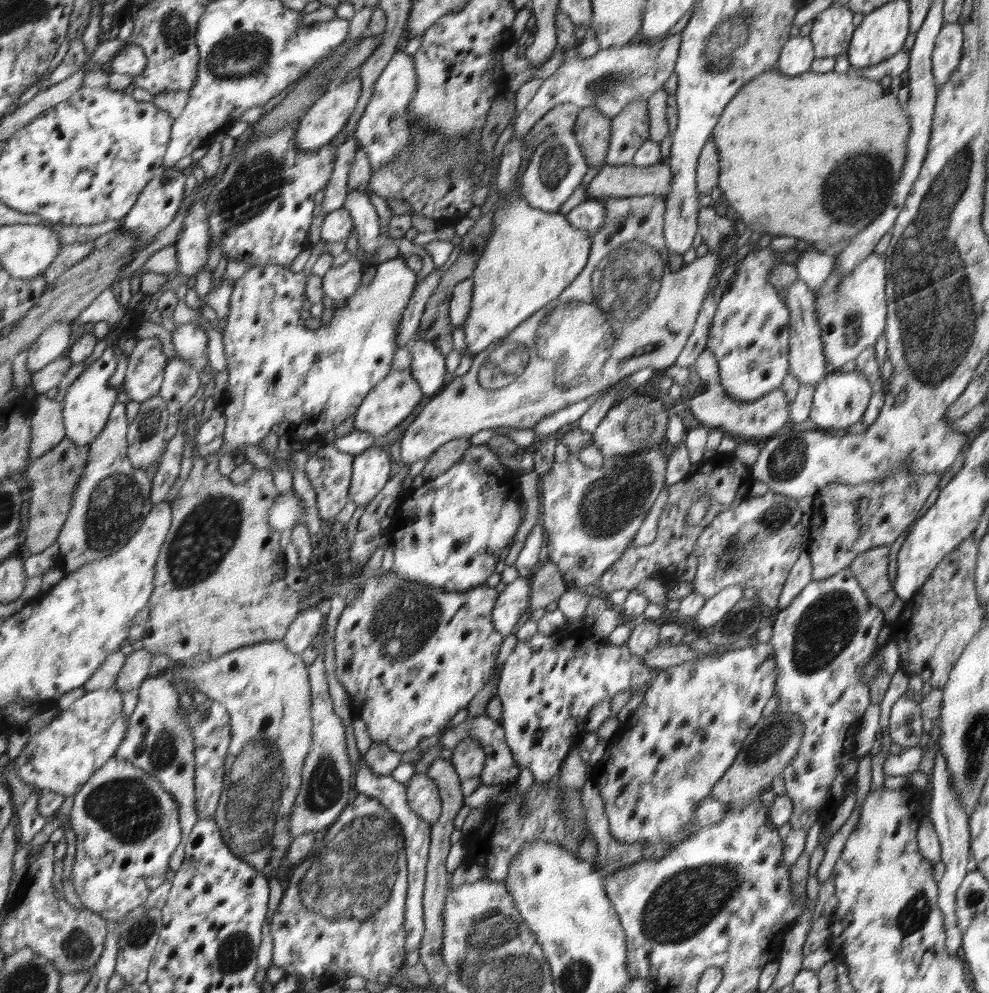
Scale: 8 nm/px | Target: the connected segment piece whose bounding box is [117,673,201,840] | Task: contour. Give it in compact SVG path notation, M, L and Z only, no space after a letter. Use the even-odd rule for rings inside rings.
M166 674L148 677L140 688L137 709L130 717L131 728L117 756L132 761L138 768L150 772L163 781L164 788L175 793L175 799L182 808L184 840L188 838L199 823L198 760L196 760L196 739L192 722L180 705L178 687L171 683Z

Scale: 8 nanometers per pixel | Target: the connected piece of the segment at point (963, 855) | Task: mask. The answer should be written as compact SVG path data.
M936 744L936 758L934 768L931 774L930 788L931 793L931 811L929 817L933 822L933 827L937 832L941 844L941 860L946 866L945 873L938 884L939 898L938 905L943 911L943 916L946 917L947 926L947 951L952 955L956 955L956 951L961 946L962 934L957 928L957 918L955 915L955 894L957 893L960 883L963 878L968 874L966 868L970 863L970 849L971 849L971 834L969 833L969 820L970 817L963 811L959 803L959 796L953 792L951 786L951 774L947 771L946 757L939 749L939 744Z

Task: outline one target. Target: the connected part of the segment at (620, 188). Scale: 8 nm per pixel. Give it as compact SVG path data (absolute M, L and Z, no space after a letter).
M666 163L648 167L634 164L625 166L604 165L596 177L587 184L588 198L664 196L666 199L672 183L672 174Z

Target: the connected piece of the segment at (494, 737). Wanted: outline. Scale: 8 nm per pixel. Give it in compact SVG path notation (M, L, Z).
M479 715L472 719L468 717L462 724L458 724L458 726L454 726L454 728L445 730L437 744L441 744L441 746L444 746L446 749L453 749L462 739L477 740L484 749L486 762L482 772L479 774L481 777L481 784L496 786L502 784L511 785L517 782L518 773L521 768L513 759L512 751L507 745L505 733L504 730L502 730L500 723L494 721L494 719L487 715Z

